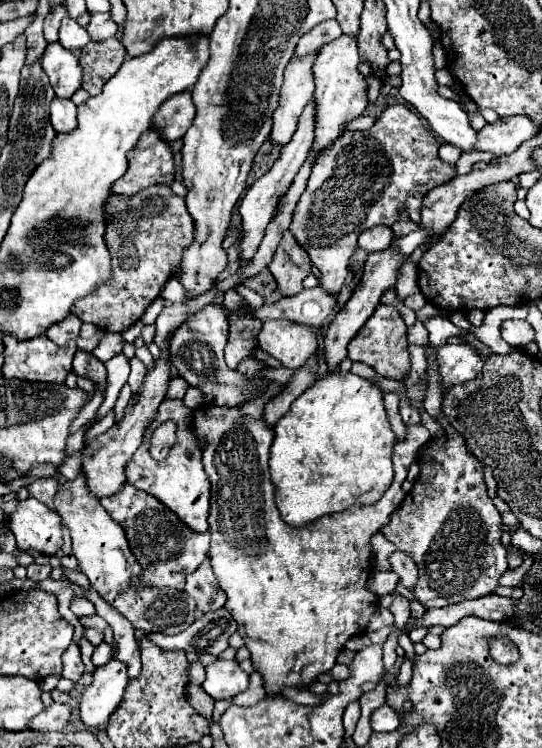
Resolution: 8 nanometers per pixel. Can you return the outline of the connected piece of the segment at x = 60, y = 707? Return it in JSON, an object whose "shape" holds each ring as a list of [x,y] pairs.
{"shape":[[[54,702],[52,706],[44,708],[34,722],[30,722],[32,730],[58,730],[64,732],[72,722],[72,708],[68,704]]]}

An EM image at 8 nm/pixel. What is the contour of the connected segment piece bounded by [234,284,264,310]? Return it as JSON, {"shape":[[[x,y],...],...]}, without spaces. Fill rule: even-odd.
{"shape":[[[244,284],[239,285],[238,287],[234,288],[234,290],[242,295],[246,302],[248,302],[250,306],[254,306],[256,310],[264,306],[264,298],[262,298],[260,294],[256,294],[254,290],[250,290],[250,288],[246,287]]]}

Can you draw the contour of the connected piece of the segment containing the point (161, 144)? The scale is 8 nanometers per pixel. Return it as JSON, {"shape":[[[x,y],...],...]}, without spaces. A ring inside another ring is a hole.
{"shape":[[[150,128],[138,140],[138,146],[130,152],[128,172],[114,182],[114,192],[132,196],[150,184],[172,184],[176,178],[174,156],[170,144]]]}

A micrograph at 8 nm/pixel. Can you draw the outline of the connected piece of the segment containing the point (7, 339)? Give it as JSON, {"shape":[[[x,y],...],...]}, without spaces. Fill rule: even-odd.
{"shape":[[[2,334],[2,342],[6,346],[4,366],[2,366],[2,374],[6,378],[22,378],[22,380],[32,380],[32,382],[64,382],[70,368],[72,368],[72,358],[74,358],[74,344],[72,342],[66,346],[56,346],[46,336],[18,340],[12,334]]]}

